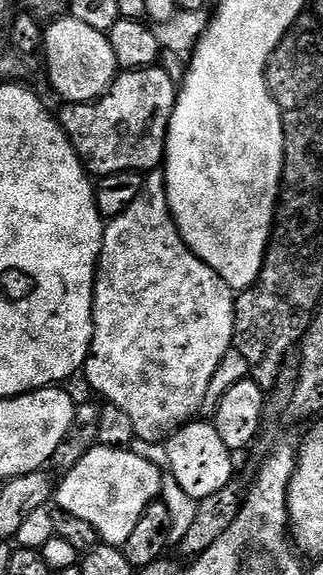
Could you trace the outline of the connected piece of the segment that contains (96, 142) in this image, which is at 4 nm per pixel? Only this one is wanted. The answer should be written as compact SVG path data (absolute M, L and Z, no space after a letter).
M160 68L117 72L103 97L65 104L65 109L58 113L61 129L89 174L102 178L115 173L152 171L161 164L168 116L175 104L178 85Z

